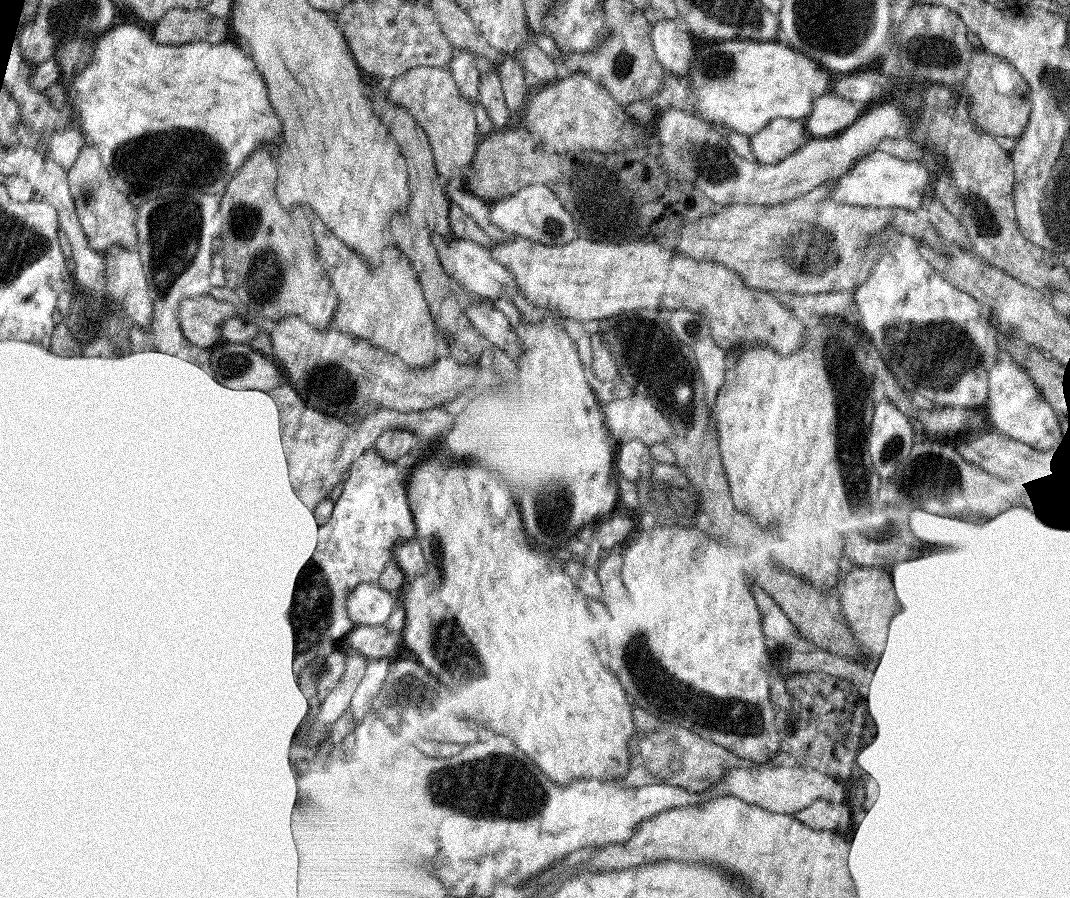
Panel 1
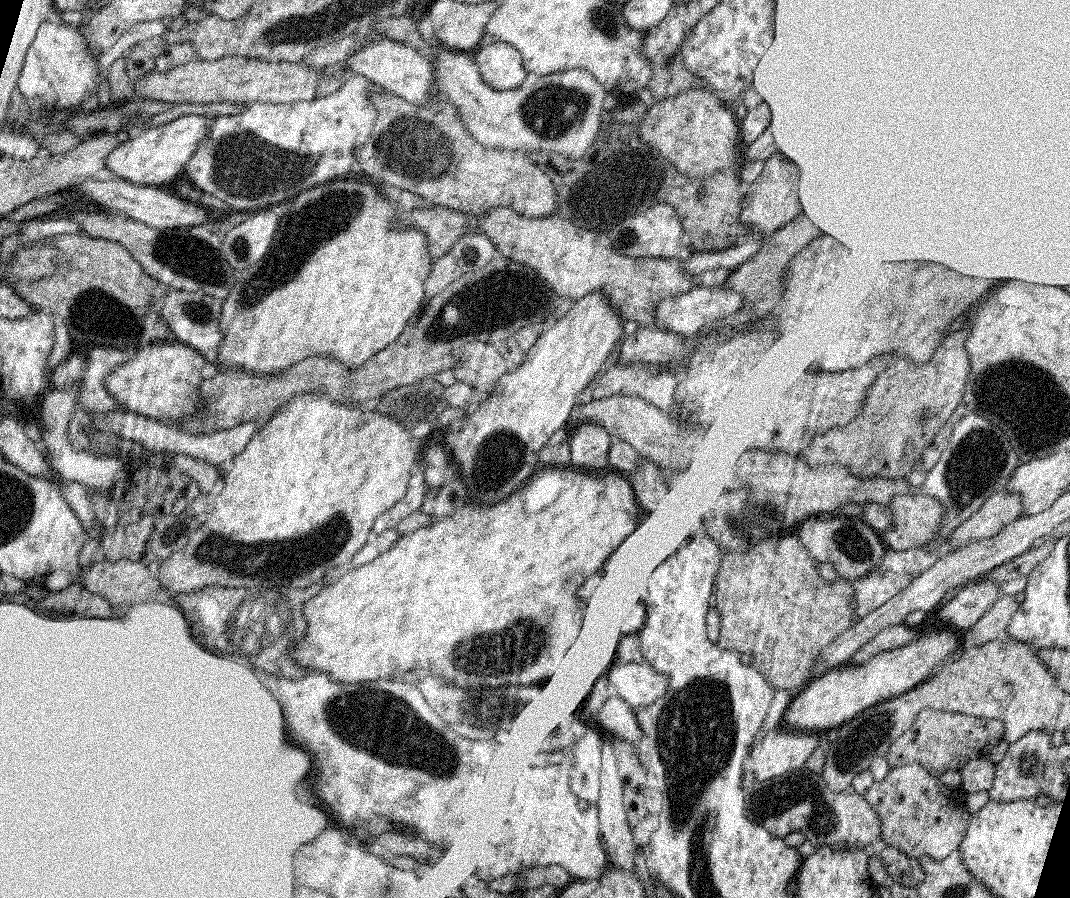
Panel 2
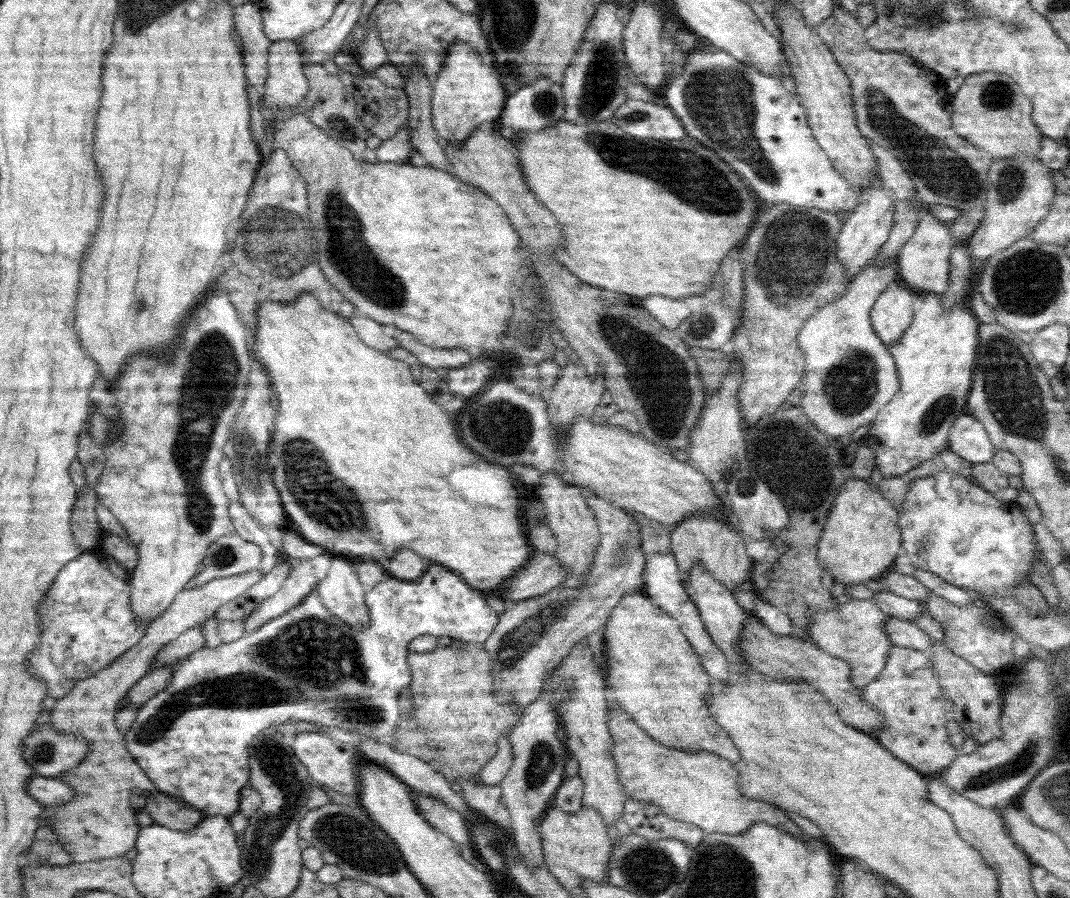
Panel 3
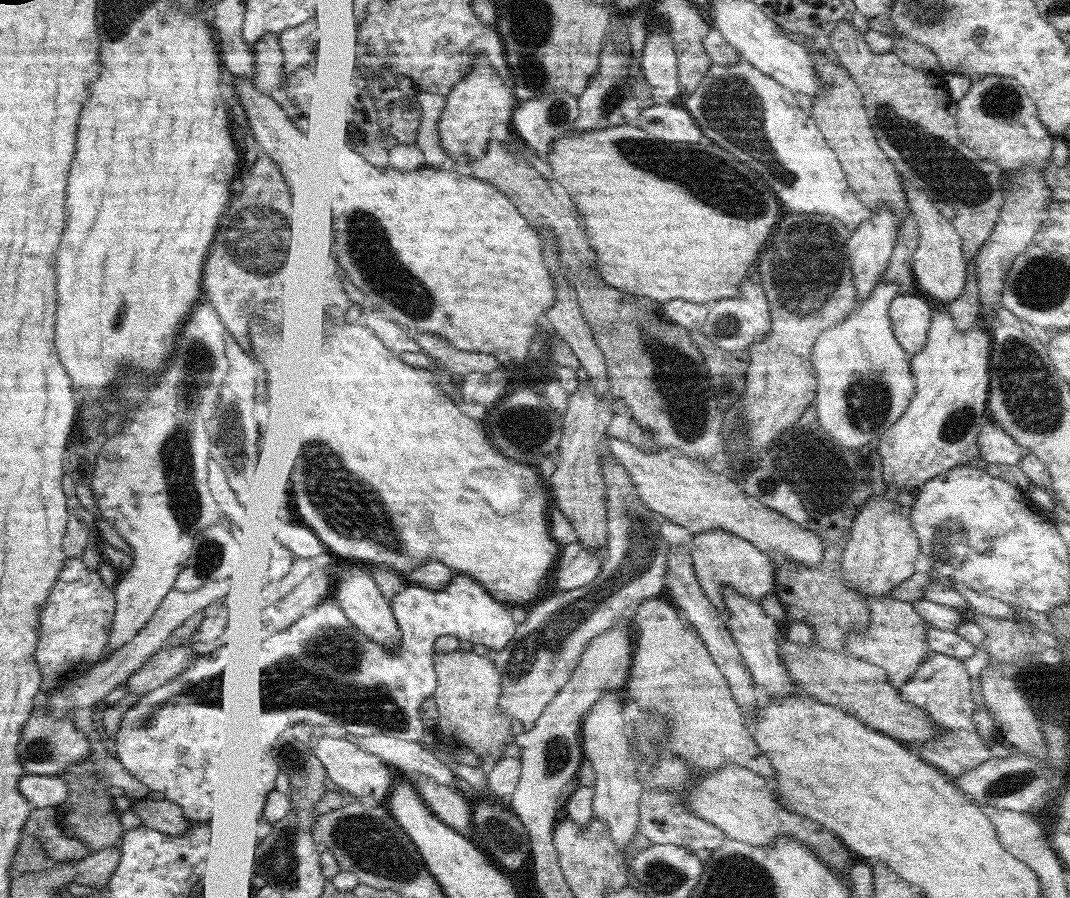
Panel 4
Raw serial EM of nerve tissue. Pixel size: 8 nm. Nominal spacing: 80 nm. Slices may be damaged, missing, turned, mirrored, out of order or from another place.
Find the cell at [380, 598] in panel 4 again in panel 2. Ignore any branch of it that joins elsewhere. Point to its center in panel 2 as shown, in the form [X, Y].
[640, 683]

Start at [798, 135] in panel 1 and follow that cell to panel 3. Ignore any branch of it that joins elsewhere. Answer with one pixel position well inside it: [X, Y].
[894, 312]

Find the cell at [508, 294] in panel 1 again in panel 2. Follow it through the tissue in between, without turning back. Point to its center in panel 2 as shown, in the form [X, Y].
[687, 314]

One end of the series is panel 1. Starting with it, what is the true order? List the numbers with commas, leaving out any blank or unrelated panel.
1, 2, 3, 4

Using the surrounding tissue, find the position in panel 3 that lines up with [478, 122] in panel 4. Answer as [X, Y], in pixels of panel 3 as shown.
[463, 121]

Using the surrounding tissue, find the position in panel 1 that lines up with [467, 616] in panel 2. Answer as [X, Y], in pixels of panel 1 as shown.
[499, 642]

